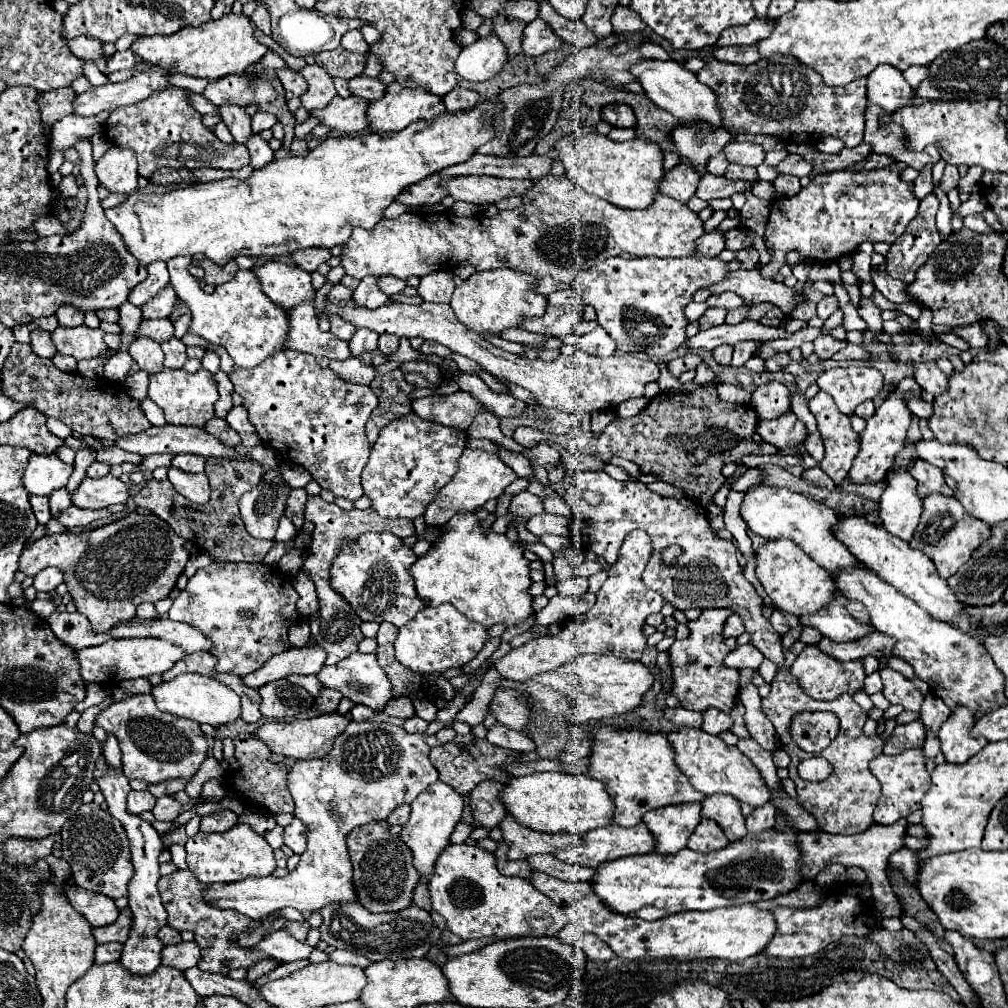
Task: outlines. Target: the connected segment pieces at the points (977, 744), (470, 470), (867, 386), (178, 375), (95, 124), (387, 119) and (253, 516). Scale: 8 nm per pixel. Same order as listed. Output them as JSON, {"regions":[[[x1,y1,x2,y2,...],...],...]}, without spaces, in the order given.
{"regions":[[[958,706,940,726,938,738,942,742,942,754,950,764,962,764,970,760,988,744,986,738,972,738,970,730,974,728,974,724,976,724,974,712,966,710,964,706]],[[466,448,462,458,460,458,460,466,458,472,454,474,454,478,440,490,438,498,428,506,424,520,428,526,444,526,452,516,456,516,458,512,474,512,478,510,486,500,490,498,498,498,508,484,512,484,516,480,516,474,510,470,510,466,506,466,494,452,484,452,484,450,472,450]],[[868,364,826,370,816,382,820,390,828,392,834,398,840,412,846,416,852,416,858,404,876,398,884,386,882,372]],[[164,368,158,374,150,376,150,386,148,386,148,396,152,402,156,402,170,424,180,424,180,426,198,426,202,428,208,420,214,418,214,404,220,398,218,396,218,386,212,378,212,374,204,368,200,368,194,374,188,374,184,368,172,370]],[[102,112,98,116,92,118,82,118,82,116,68,116,62,118,60,122,56,122,56,126,52,126,52,154,50,154,50,174,54,174,62,162,64,162,64,150,72,148,78,140,82,138,92,138,94,134,102,132,108,120,108,112]],[[392,82,386,96,370,102,368,122,372,132,400,132,416,120,432,120,446,108,440,96,430,94,422,86,402,86]],[[270,468,264,472,260,484,242,494,238,506,242,522,250,536,262,540,274,540,278,518,284,514,290,486,282,476,282,468]]]}

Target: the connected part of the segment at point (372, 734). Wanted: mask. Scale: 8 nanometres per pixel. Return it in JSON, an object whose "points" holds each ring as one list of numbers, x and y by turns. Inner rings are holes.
{"points":[[352,720,340,738,334,740,328,756,302,760,290,768,288,790,296,804,294,816,308,828,308,850,302,854,296,870,284,878,264,876,232,884,210,884,204,898,254,920,286,906,300,912,316,912,328,904,356,902,346,836,356,826,386,820,396,806,410,804,424,788,438,780,438,770,428,758,430,746,424,738,426,734,408,734,396,724]]}

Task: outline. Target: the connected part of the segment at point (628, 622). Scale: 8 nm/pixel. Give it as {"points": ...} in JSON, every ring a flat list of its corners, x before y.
{"points":[[634,530,622,544,618,562,608,570,608,580,596,594,596,604,582,616,570,619,556,636,530,640,524,646,512,648,506,656,494,662,496,672,514,682,526,682,532,676,556,670,584,654,614,654,628,660,640,660,646,648,646,636,642,632,644,620,652,612,660,612,664,598,654,590,648,590,642,582,642,572,652,556,652,542,642,530]]}

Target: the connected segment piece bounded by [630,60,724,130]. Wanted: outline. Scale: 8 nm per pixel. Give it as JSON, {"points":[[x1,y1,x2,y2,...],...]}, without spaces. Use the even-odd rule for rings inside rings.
{"points":[[666,60,666,62,640,62,640,64,632,66,630,72,644,86,646,96,652,102,656,102,656,106,660,106,666,112,670,112,672,116,676,116,678,120,684,120,684,122,700,120,700,122,706,122,712,130,724,128,724,122,720,120,722,116,720,116,716,94,712,90,708,90,702,82,698,82,696,74,688,72,686,68,682,68,674,60]]}

